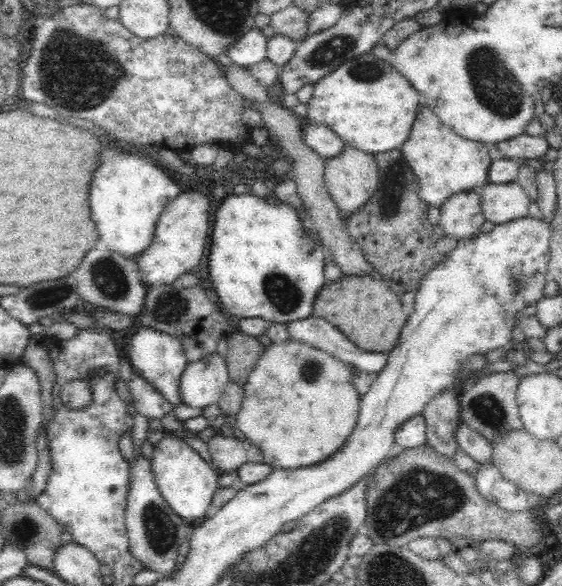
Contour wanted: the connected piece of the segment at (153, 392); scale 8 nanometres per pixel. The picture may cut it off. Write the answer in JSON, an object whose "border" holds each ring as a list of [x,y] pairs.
{"border":[[[133,372],[133,378],[129,382],[131,396],[133,396],[133,405],[138,414],[149,419],[161,421],[166,415],[173,412],[177,405],[171,404],[165,399],[151,383],[141,377],[138,372]]]}

